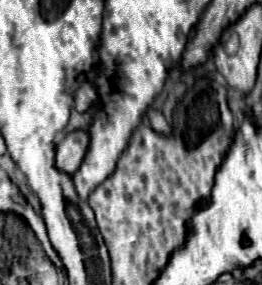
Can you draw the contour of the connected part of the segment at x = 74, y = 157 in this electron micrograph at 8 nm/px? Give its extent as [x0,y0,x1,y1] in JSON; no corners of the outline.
[57,130,89,175]

